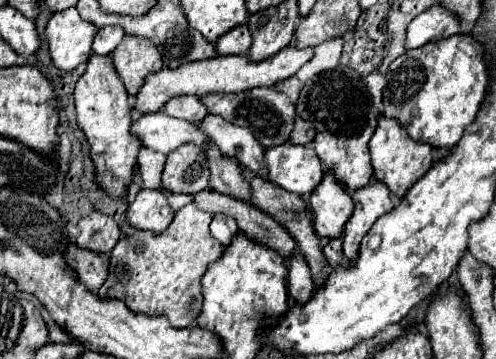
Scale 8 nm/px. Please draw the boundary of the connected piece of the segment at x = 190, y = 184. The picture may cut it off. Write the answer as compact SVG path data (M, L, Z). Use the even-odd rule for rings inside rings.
M182 145L168 153L162 189L170 193L200 193L208 187L208 161L198 145Z

